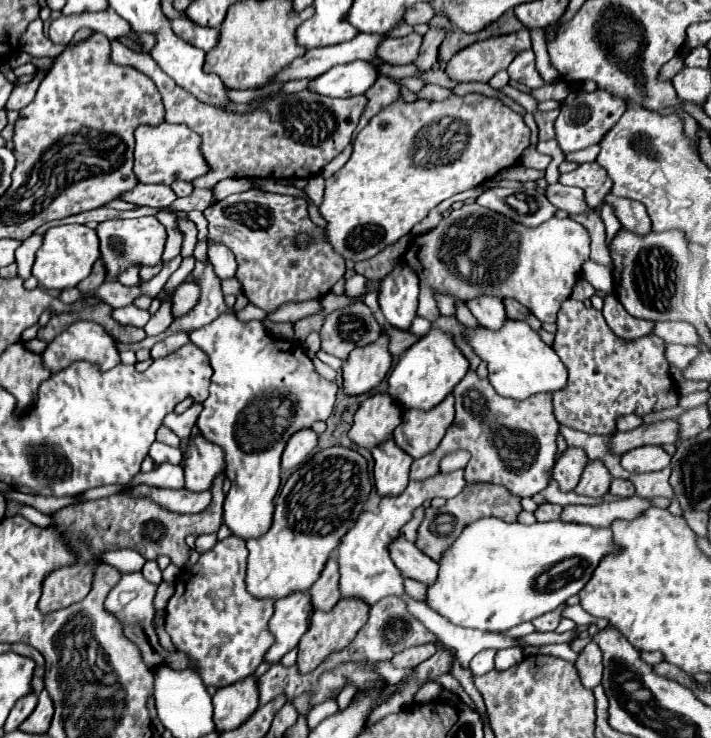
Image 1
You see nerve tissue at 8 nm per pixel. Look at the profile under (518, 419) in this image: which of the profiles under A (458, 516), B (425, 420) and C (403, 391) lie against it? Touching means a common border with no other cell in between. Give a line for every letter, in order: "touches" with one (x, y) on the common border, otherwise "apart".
A: touches (497, 484)
B: touches (445, 431)
C: touches (459, 381)

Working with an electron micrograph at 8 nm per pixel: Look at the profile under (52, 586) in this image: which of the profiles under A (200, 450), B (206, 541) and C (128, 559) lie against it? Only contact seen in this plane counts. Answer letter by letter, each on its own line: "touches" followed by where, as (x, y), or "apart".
A: touches (214, 478)
B: touches (206, 533)
C: touches (124, 548)

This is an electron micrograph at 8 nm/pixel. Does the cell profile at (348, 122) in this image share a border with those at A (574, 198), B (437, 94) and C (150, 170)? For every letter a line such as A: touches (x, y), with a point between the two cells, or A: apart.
A: apart
B: apart
C: touches (199, 145)

